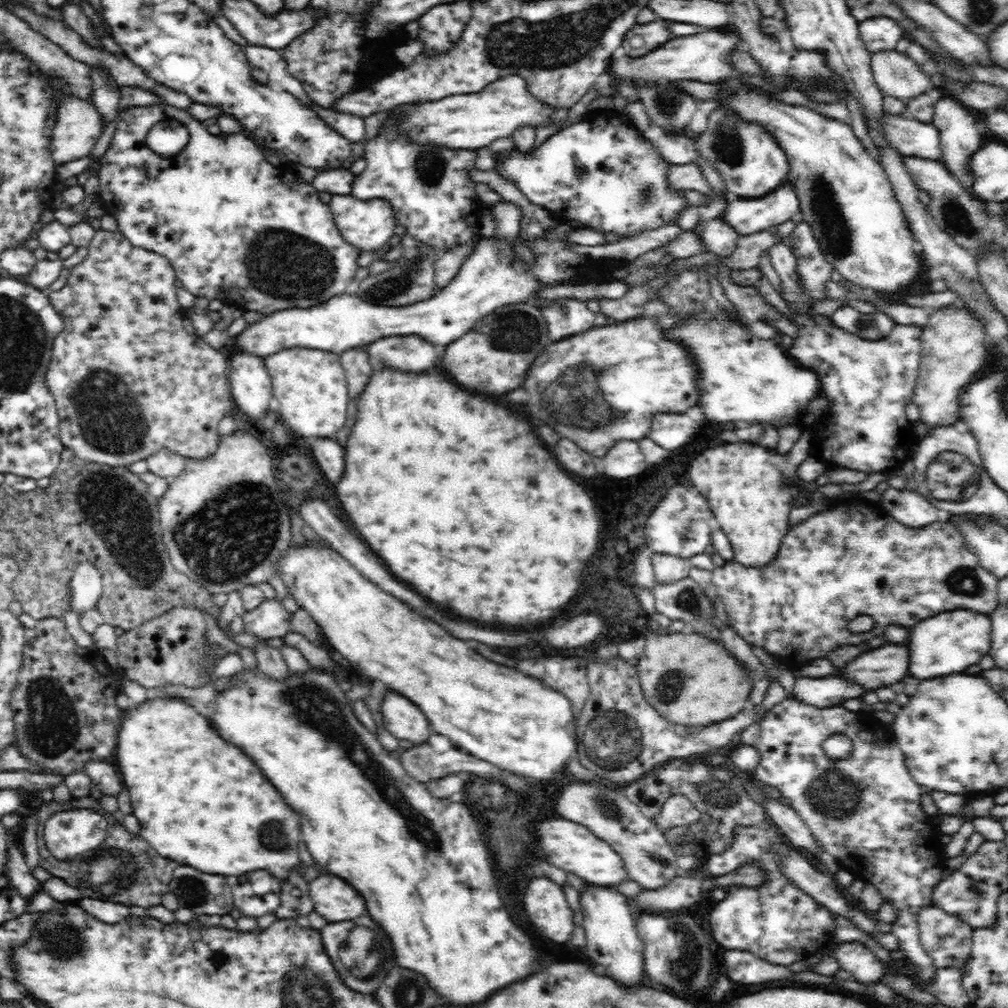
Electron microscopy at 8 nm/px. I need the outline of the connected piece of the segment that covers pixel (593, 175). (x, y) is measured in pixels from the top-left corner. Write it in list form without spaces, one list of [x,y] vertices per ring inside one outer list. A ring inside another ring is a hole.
[[[580,119],[578,124],[561,126],[561,129],[547,138],[540,148],[530,154],[527,153],[527,150],[516,156],[512,154],[512,150],[506,152],[506,154],[498,154],[498,156],[495,156],[494,154],[494,164],[494,170],[496,170],[498,175],[502,175],[502,179],[512,181],[532,204],[549,210],[551,212],[551,217],[554,218],[555,222],[560,222],[560,220],[562,220],[562,222],[568,222],[569,224],[570,221],[574,220],[574,222],[578,222],[578,227],[588,228],[588,230],[594,230],[594,232],[613,232],[613,234],[619,236],[619,239],[638,236],[639,234],[642,234],[642,232],[652,230],[652,228],[662,226],[662,224],[676,224],[678,212],[680,212],[682,208],[688,206],[688,201],[683,200],[681,192],[672,189],[672,187],[668,185],[669,178],[666,177],[666,174],[668,174],[670,163],[662,159],[660,151],[656,149],[654,144],[650,144],[650,141],[648,140],[644,141],[644,137],[638,135],[638,131],[636,131],[636,128],[632,124],[627,124],[626,126],[624,126],[624,124],[618,124],[618,126],[616,126],[616,124],[612,124],[612,122],[592,122],[592,124],[590,124],[590,121]]]

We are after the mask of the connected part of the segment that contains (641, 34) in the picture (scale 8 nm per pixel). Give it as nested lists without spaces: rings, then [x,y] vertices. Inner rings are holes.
[[[650,22],[650,24],[634,25],[626,32],[622,41],[622,48],[628,51],[630,55],[649,54],[653,50],[660,48],[665,42],[670,40],[668,32],[668,22]]]

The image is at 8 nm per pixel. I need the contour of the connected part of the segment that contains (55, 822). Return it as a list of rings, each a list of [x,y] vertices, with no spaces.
[[[71,809],[54,814],[43,825],[46,848],[54,858],[70,861],[100,846],[107,837],[109,824],[93,810]]]

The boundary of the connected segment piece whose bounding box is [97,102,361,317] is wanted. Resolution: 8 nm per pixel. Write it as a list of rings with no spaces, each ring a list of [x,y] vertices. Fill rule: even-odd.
[[[162,102],[161,104],[156,104],[154,106],[141,106],[141,107],[130,107],[120,111],[114,122],[116,124],[116,132],[112,137],[112,142],[110,142],[110,146],[106,149],[104,156],[99,160],[99,193],[98,199],[100,206],[106,210],[106,213],[110,216],[113,216],[118,222],[118,230],[120,233],[123,234],[124,237],[131,242],[132,245],[138,246],[140,248],[154,251],[156,254],[161,254],[162,257],[165,257],[171,264],[172,269],[174,269],[175,278],[182,282],[182,287],[188,292],[192,293],[194,297],[206,297],[209,301],[212,300],[219,300],[223,304],[232,304],[234,303],[239,308],[243,309],[244,311],[247,310],[254,310],[254,312],[260,312],[260,314],[264,314],[268,316],[268,314],[272,314],[276,312],[276,310],[288,310],[288,308],[298,308],[298,306],[314,306],[314,302],[318,302],[318,304],[322,302],[326,302],[326,298],[330,298],[330,296],[334,296],[334,294],[343,294],[346,293],[348,290],[351,291],[352,287],[355,286],[355,276],[356,271],[359,269],[359,257],[361,251],[354,248],[354,245],[347,244],[346,241],[342,240],[342,235],[338,232],[338,229],[335,228],[334,224],[334,217],[331,216],[330,207],[328,204],[322,203],[320,198],[318,197],[318,191],[312,186],[310,183],[307,183],[306,180],[301,180],[299,176],[297,176],[294,172],[282,172],[280,171],[279,167],[272,165],[266,158],[261,149],[254,143],[254,140],[251,138],[248,140],[248,136],[244,135],[243,132],[240,133],[221,133],[219,135],[212,135],[208,133],[206,130],[206,126],[203,125],[202,122],[197,121],[191,115],[189,115],[186,110],[176,108],[172,105],[167,105],[166,103]],[[166,119],[176,119],[180,121],[188,132],[190,132],[190,140],[188,140],[188,144],[186,144],[186,148],[180,152],[180,154],[176,154],[176,156],[170,156],[170,158],[164,158],[155,152],[152,152],[148,145],[146,144],[146,137],[147,134],[150,134],[150,129],[154,128],[154,124],[160,122],[161,120]]]

